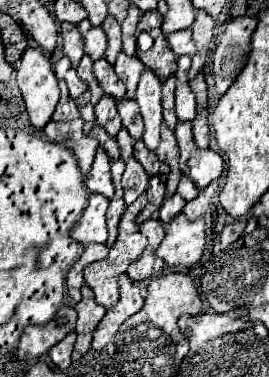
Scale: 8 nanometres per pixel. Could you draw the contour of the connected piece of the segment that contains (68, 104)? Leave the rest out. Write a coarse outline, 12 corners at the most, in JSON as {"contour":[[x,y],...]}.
{"contour":[[66,81],[60,85],[60,101],[52,121],[74,121],[80,117],[76,101],[68,97]]}

